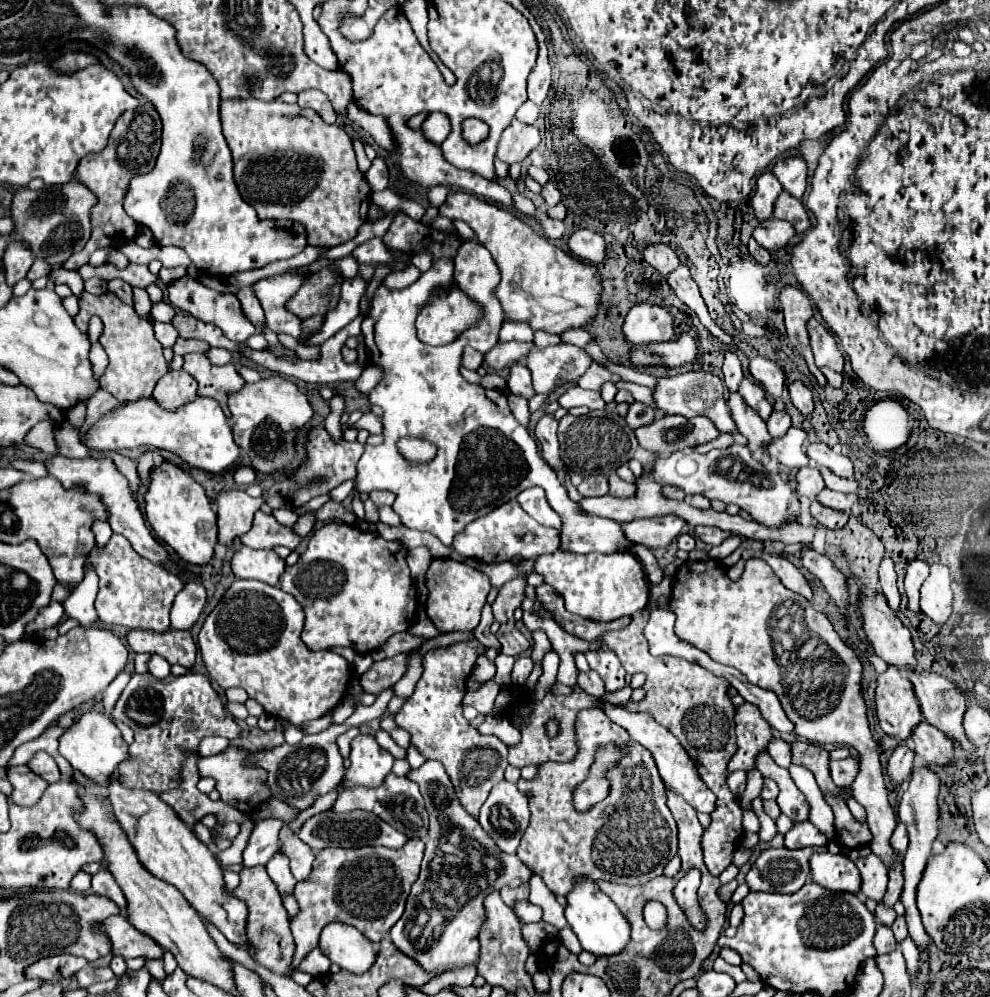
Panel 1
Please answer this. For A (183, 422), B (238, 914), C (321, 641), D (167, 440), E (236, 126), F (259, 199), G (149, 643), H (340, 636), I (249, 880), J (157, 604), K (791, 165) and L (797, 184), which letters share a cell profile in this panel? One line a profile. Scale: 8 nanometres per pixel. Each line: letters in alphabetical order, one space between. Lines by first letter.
A D
B
C H
E F
G
I
J
K L

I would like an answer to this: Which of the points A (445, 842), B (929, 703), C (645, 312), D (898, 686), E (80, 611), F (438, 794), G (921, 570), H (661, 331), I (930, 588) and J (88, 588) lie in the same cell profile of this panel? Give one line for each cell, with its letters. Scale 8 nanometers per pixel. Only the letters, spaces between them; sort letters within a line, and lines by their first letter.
A F
B
C H
D
E J
G
I

